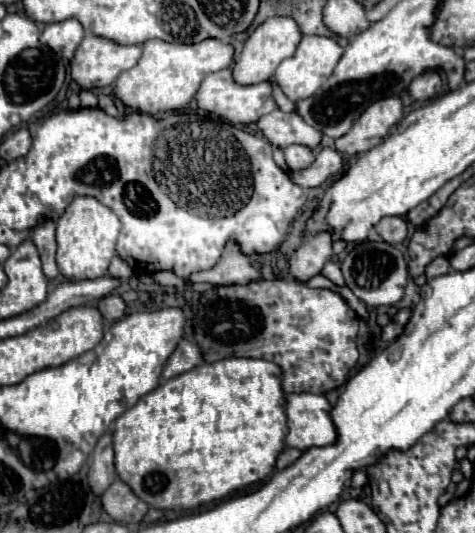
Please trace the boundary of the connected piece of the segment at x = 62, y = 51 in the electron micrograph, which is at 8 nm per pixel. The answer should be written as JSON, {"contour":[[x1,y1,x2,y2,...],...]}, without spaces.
{"contour":[[70,18,64,22,56,22,56,24,46,24,40,40,42,44,50,46,58,56,62,58,72,58,78,44,84,38,84,28,78,20]]}

